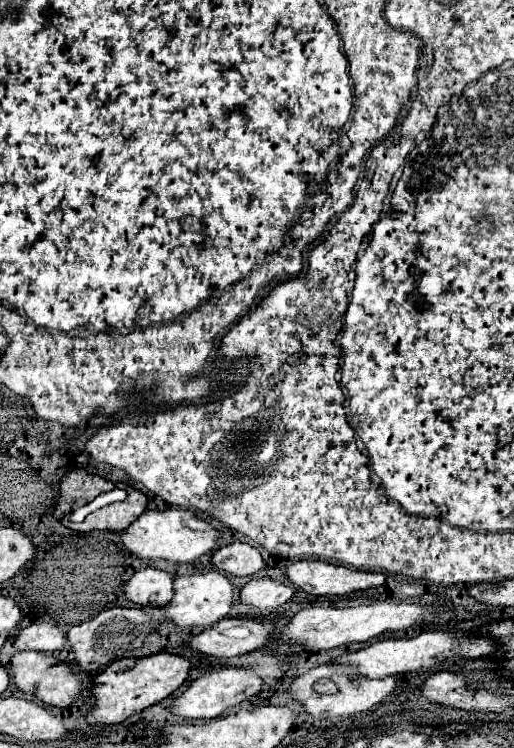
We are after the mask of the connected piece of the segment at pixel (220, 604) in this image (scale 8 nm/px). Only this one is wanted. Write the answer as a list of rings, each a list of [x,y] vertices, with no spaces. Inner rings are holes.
[[[219,571],[175,577],[173,587],[175,587],[175,595],[171,603],[167,605],[167,619],[177,623],[179,627],[205,627],[207,629],[215,625],[219,619],[227,617],[229,609],[233,607],[235,585],[225,577],[225,573],[219,573]]]

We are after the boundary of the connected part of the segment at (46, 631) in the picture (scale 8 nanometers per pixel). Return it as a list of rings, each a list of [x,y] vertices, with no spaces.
[[[33,623],[29,627],[25,627],[23,631],[19,631],[15,635],[13,645],[19,651],[31,649],[31,651],[41,651],[41,653],[53,653],[53,651],[63,651],[65,647],[69,647],[67,635],[51,623]]]

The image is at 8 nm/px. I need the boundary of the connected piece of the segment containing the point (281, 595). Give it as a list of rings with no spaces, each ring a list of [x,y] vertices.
[[[253,577],[241,589],[241,601],[259,609],[275,609],[287,603],[295,595],[295,589],[287,583],[281,583],[271,577]]]

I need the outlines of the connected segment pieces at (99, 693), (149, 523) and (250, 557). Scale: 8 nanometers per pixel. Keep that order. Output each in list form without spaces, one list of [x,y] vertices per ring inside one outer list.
[[[159,651],[147,657],[125,657],[113,661],[105,667],[97,677],[93,677],[91,695],[95,699],[91,713],[87,715],[87,723],[121,723],[129,715],[159,703],[161,699],[175,693],[191,673],[191,663],[183,655],[175,655],[169,651]]]
[[[165,509],[145,511],[123,533],[125,547],[141,559],[169,559],[173,563],[191,563],[205,553],[211,553],[219,545],[221,533],[205,519],[197,517],[191,509]]]
[[[235,541],[227,547],[221,547],[213,555],[211,561],[219,571],[225,571],[227,575],[239,575],[239,577],[255,575],[257,571],[261,571],[265,567],[265,563],[255,547],[249,543],[239,543],[239,541]]]

